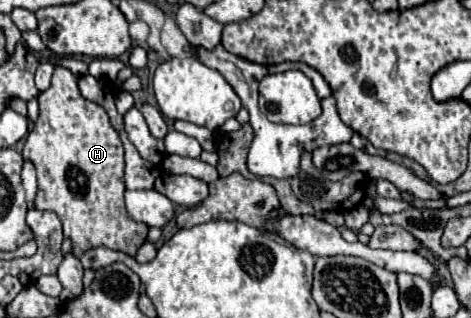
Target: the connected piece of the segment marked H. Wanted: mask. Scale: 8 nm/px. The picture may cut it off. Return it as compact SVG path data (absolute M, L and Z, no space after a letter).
M57 66L53 72L51 86L39 94L39 118L33 126L33 130L27 134L25 146L23 146L23 158L31 160L37 168L37 180L39 180L39 190L35 198L35 208L37 210L51 210L59 216L63 224L63 234L73 242L73 254L79 258L83 252L91 248L113 248L121 250L129 256L135 256L139 246L147 238L147 224L135 222L129 218L125 204L123 204L123 144L119 134L109 122L107 112L97 106L95 102L89 102L81 96L77 88L77 76L63 68Z

